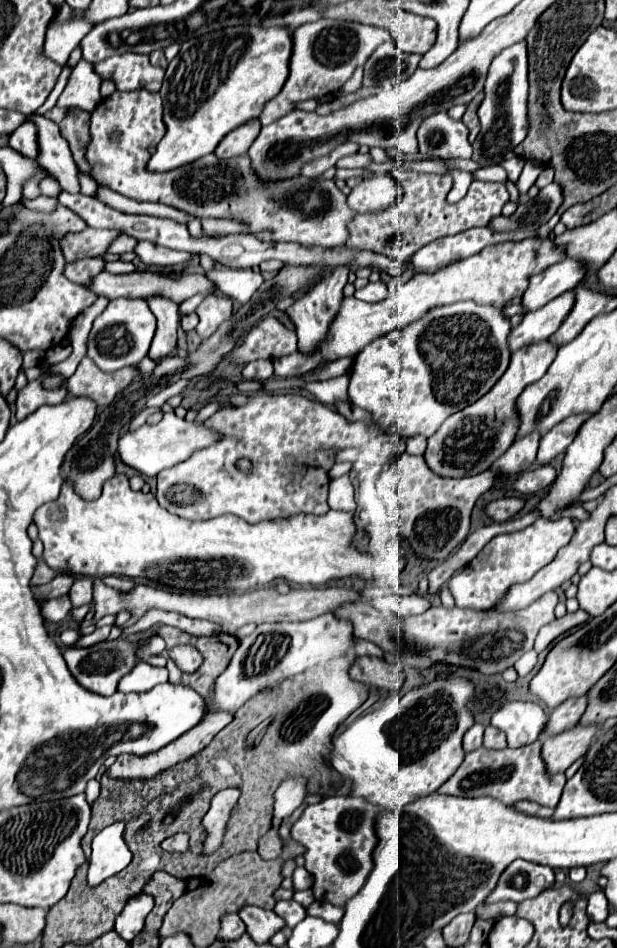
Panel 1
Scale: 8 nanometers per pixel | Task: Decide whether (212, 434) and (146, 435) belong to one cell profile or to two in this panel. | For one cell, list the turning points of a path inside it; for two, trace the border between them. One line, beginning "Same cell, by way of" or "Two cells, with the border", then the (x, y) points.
Same cell, by way of (179, 438)

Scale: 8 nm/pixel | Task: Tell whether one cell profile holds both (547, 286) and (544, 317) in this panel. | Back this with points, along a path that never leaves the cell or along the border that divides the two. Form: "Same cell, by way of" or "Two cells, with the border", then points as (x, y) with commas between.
Two cells, with the border (528, 311), (540, 309), (540, 307), (549, 303), (552, 299), (568, 291), (574, 291)

